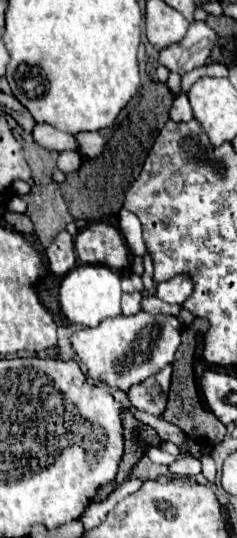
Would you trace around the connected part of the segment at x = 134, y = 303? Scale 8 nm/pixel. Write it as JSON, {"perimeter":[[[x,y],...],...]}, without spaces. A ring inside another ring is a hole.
{"perimeter":[[[142,292],[122,294],[122,314],[132,316],[132,314],[140,312],[140,300],[142,300]]]}

